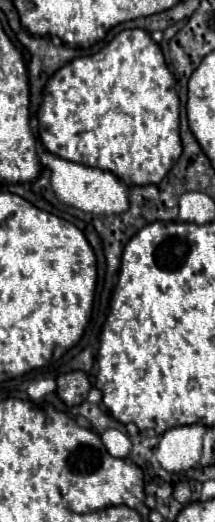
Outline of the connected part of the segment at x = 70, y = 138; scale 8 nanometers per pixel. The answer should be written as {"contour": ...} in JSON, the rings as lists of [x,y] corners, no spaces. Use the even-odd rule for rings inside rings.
{"contour":[[[124,29],[106,47],[58,69],[46,83],[38,109],[38,135],[44,147],[62,159],[112,171],[124,185],[160,183],[182,153],[178,135],[178,95],[160,47],[144,29]]]}

